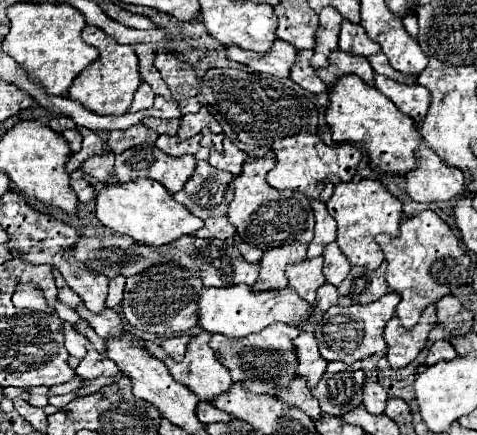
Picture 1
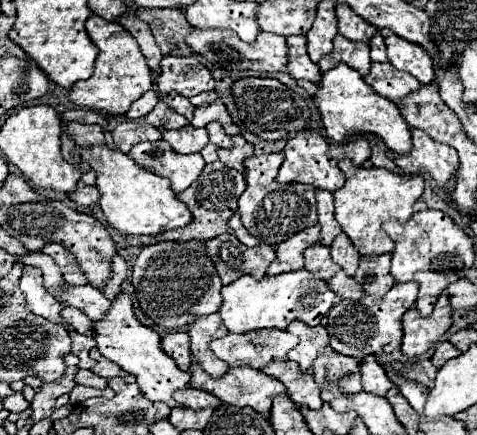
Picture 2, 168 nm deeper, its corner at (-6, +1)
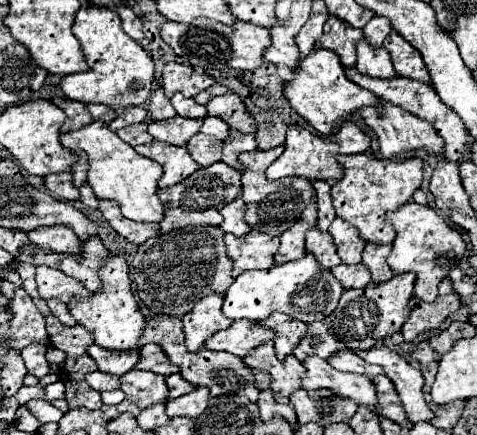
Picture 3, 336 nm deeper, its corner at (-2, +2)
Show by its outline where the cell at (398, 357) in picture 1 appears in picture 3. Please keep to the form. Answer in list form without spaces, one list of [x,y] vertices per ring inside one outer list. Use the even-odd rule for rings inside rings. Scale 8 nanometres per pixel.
[[[445,277],[439,285],[439,295],[433,303],[423,303],[417,297],[413,297],[409,305],[411,305],[411,315],[407,317],[401,329],[405,341],[413,341],[417,339],[417,335],[439,327],[451,313],[455,313],[461,307],[461,299],[453,289],[451,279]]]

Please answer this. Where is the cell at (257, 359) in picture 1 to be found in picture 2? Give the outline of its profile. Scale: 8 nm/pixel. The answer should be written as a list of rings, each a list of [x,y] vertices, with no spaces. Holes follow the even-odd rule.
[[[267,328],[267,330],[255,330],[251,334],[227,334],[225,338],[213,340],[211,342],[211,350],[225,360],[229,366],[251,366],[255,370],[263,370],[269,362],[273,360],[283,360],[287,362],[287,352],[297,344],[297,338],[293,334],[289,334],[287,330],[275,330],[275,328]]]

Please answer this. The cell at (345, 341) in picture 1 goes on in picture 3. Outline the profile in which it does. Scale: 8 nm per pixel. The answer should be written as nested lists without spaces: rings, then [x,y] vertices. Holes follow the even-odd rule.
[[[401,273],[395,275],[391,281],[385,281],[383,285],[369,283],[363,289],[345,291],[333,313],[335,337],[341,343],[345,343],[347,349],[357,351],[357,349],[371,349],[377,345],[377,341],[397,333],[403,327],[405,319],[409,317],[409,299],[413,297],[413,283],[415,273]]]

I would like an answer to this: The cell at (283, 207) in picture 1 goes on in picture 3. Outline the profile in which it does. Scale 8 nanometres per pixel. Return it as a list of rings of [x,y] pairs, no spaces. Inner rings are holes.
[[[275,147],[269,151],[251,151],[251,153],[241,153],[239,163],[245,167],[243,169],[243,189],[241,189],[241,199],[247,205],[245,221],[253,227],[259,229],[271,237],[279,237],[285,233],[301,215],[301,211],[315,201],[315,189],[309,179],[301,177],[283,177],[277,181],[269,181],[265,177],[267,167],[283,153],[283,147]]]

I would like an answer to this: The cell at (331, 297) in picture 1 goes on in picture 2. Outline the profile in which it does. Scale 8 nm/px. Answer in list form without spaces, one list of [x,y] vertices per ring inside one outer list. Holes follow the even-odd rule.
[[[337,272],[331,280],[329,280],[331,290],[335,290],[339,300],[359,300],[363,296],[363,288],[345,272]]]

